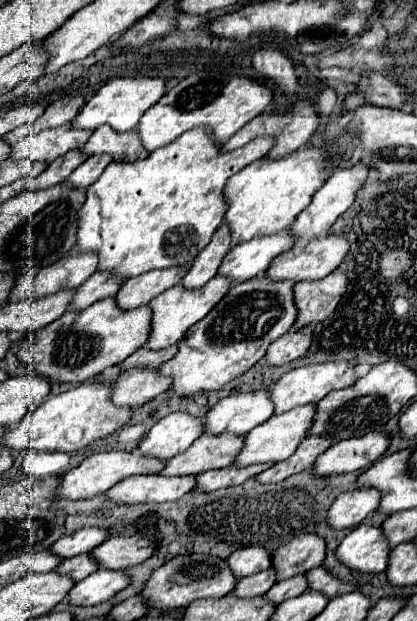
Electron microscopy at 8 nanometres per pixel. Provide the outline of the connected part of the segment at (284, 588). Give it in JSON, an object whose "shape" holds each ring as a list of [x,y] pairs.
{"shape":[[[300,574],[300,576],[288,578],[288,580],[276,582],[276,584],[264,594],[264,598],[266,598],[268,602],[280,604],[280,602],[284,602],[284,600],[288,600],[288,598],[294,598],[294,596],[304,594],[306,588],[308,588],[308,586],[306,586],[306,578],[304,578],[304,574]]]}

